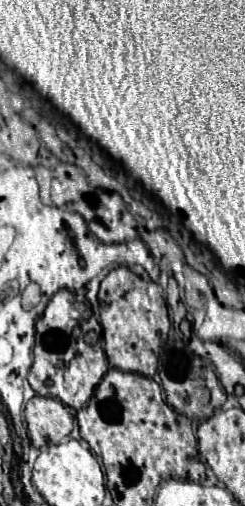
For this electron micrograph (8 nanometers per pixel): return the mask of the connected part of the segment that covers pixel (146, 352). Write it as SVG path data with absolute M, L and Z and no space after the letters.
M125 266L111 270L99 288L99 316L109 366L123 372L153 376L171 326L163 288L151 280L143 280Z

